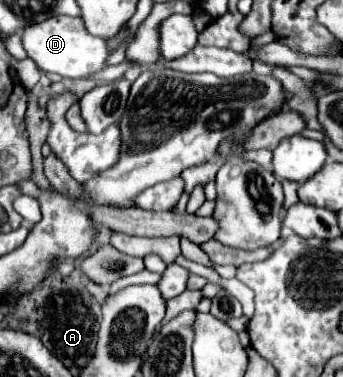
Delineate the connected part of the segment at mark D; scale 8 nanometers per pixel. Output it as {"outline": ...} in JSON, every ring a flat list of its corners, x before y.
{"outline":[[51,16,39,24,31,24,21,32,21,44,27,56,43,72,53,72,63,78,87,78,105,68,107,44,103,38,87,34,83,22,71,16]]}

